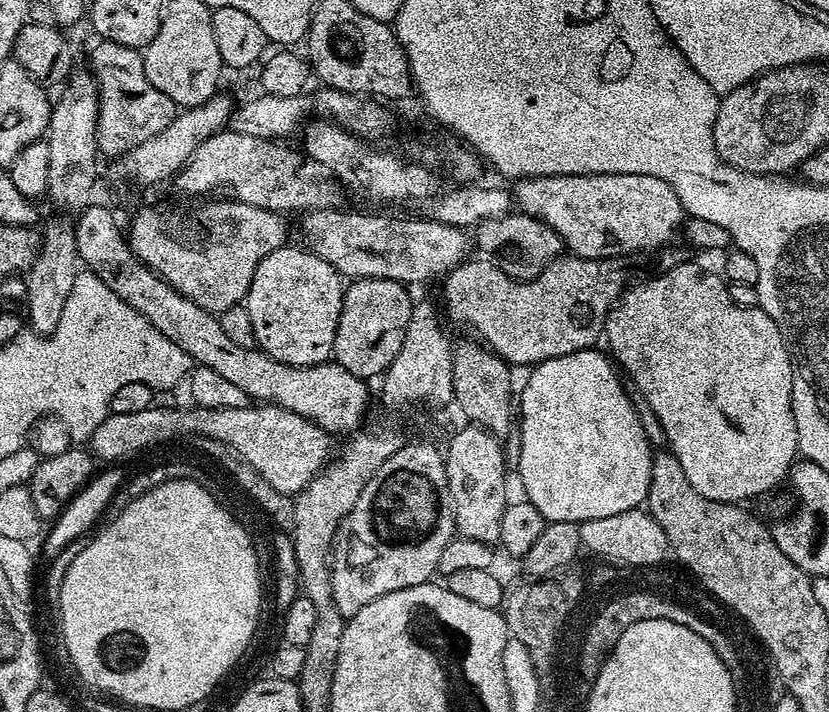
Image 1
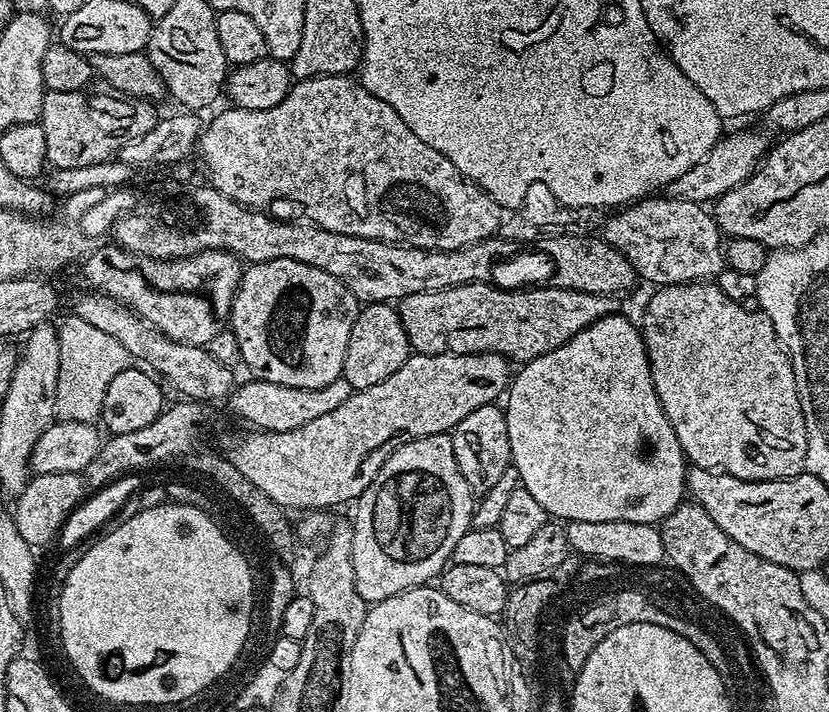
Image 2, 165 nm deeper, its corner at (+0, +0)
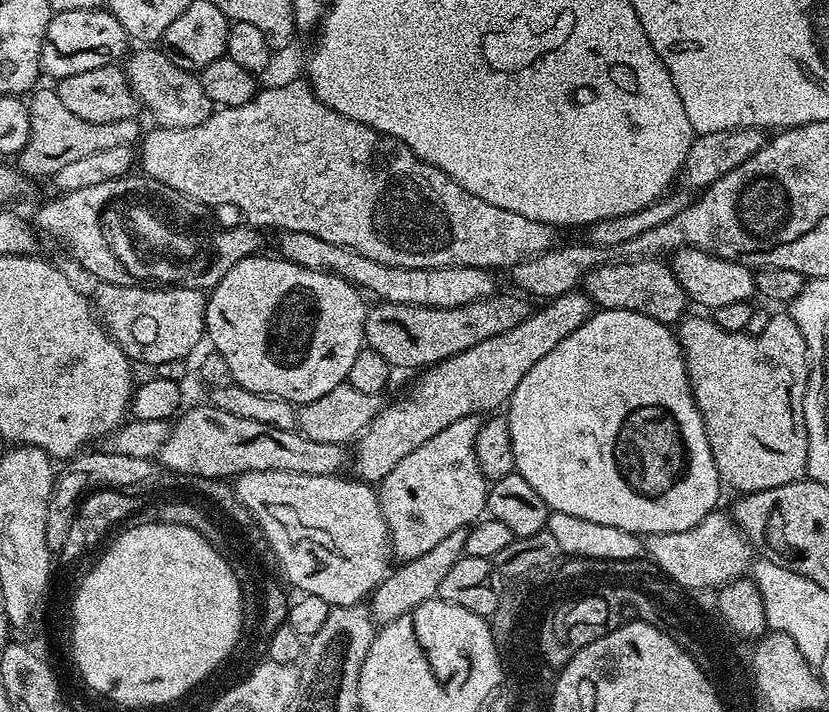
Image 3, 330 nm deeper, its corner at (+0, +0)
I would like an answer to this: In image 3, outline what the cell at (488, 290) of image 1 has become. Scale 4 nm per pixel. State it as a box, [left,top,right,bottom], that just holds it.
[364,294,530,369]

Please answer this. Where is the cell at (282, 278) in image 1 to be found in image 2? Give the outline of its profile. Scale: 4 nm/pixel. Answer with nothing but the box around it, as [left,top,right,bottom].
[230,260,361,388]

